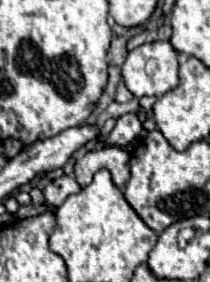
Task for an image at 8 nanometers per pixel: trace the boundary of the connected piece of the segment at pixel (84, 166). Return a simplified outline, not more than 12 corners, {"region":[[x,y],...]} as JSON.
{"region":[[120,147],[88,151],[76,163],[76,181],[90,185],[108,169],[114,185],[130,177],[130,155]]}

